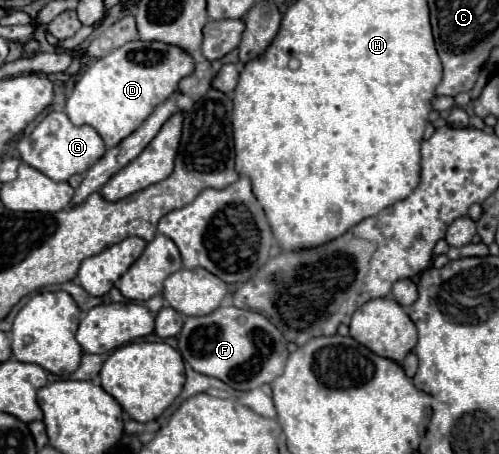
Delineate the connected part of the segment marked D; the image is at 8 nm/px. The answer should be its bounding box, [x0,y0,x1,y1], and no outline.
[65,40,193,148]

